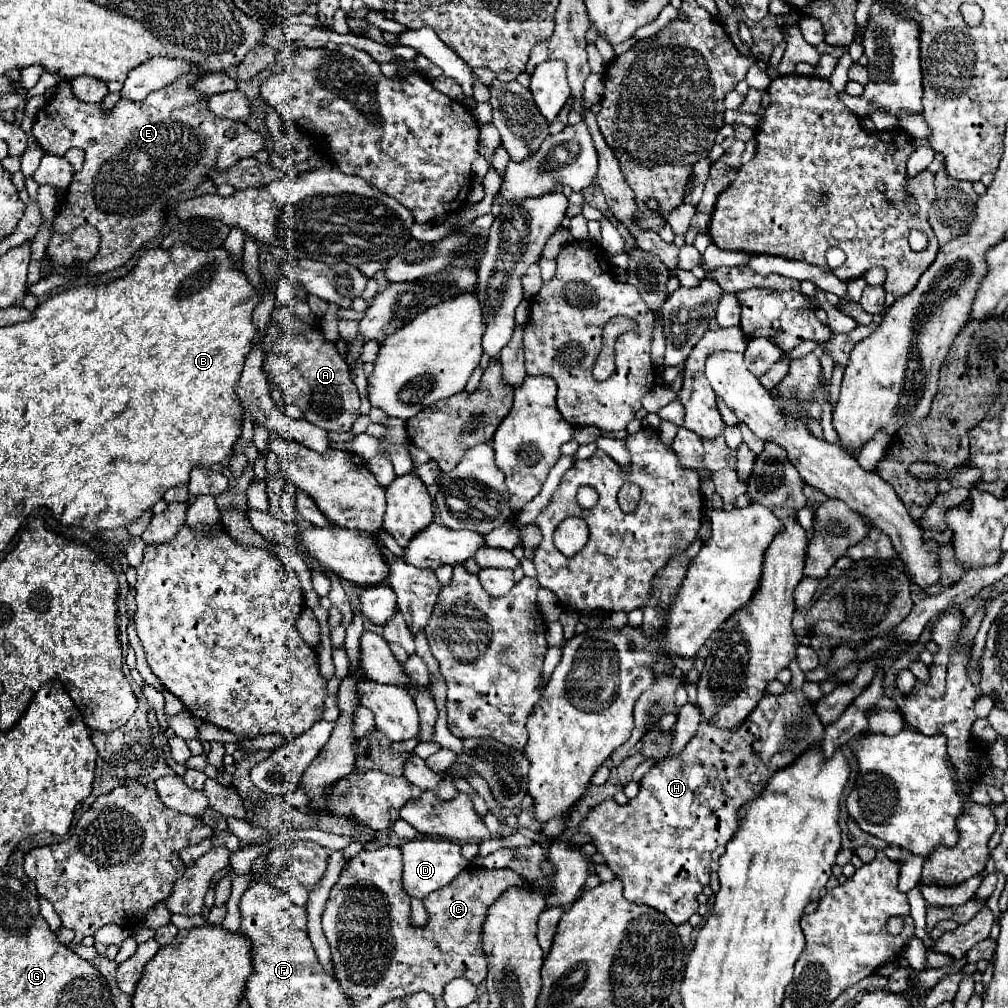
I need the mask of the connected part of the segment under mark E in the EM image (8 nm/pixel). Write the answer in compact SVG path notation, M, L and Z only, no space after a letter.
M181 75L175 83L153 91L143 101L129 103L127 99L121 99L109 117L103 117L97 105L77 101L69 83L59 83L55 97L47 101L47 105L37 113L37 123L33 125L31 133L45 153L65 155L65 151L71 147L85 151L85 167L73 177L73 183L69 185L63 199L65 205L59 205L53 229L57 233L69 233L71 229L89 223L101 233L97 259L81 267L69 267L65 269L65 273L83 269L91 273L105 273L125 265L143 243L161 233L167 219L165 213L177 205L183 193L193 193L203 181L213 179L215 171L227 171L239 159L253 157L255 153L265 149L265 137L261 137L261 133L253 131L245 123L215 117L207 107L209 97L195 91L195 83L197 75Z

